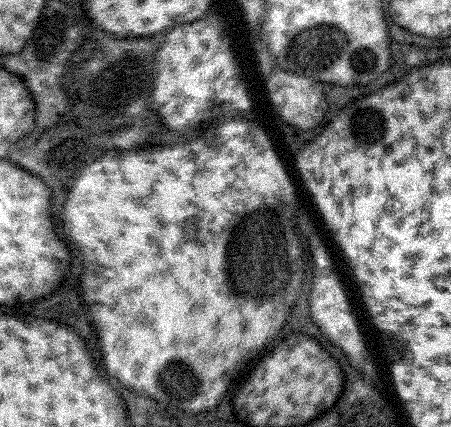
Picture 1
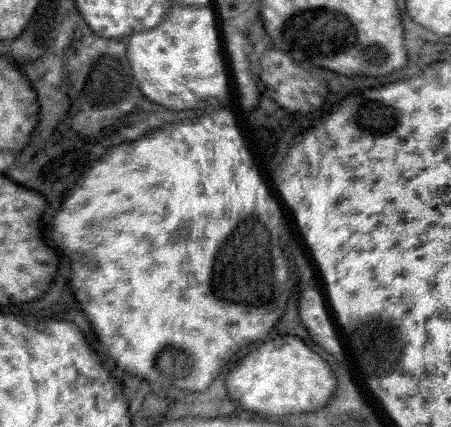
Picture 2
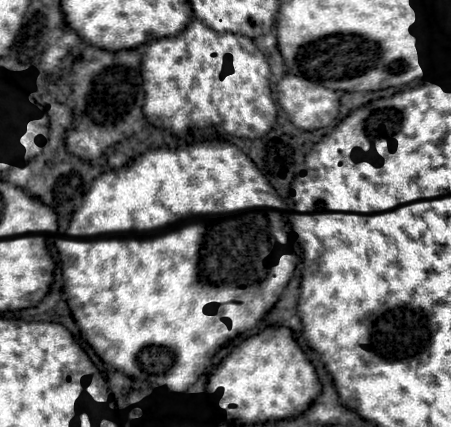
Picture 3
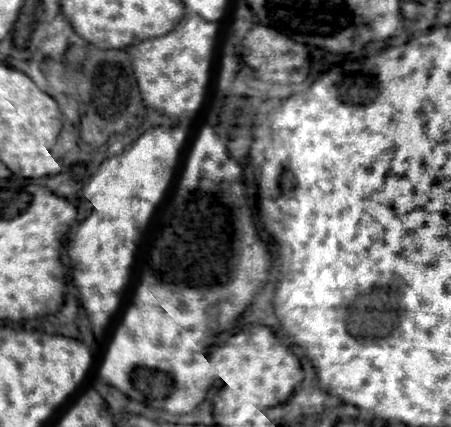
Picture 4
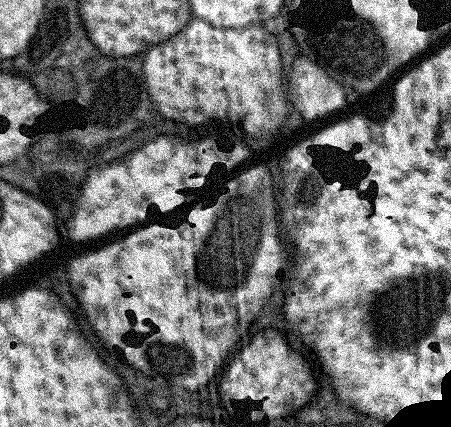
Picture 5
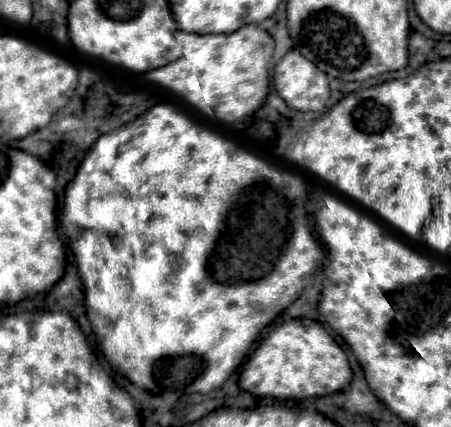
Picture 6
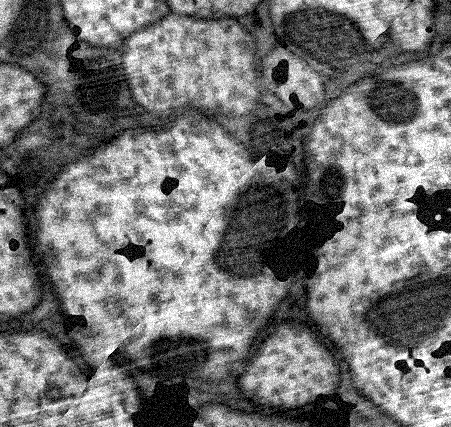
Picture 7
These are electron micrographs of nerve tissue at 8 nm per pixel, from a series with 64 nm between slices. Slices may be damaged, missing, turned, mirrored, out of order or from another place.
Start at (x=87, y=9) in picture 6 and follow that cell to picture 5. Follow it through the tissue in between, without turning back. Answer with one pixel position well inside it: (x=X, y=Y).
(x=133, y=0)

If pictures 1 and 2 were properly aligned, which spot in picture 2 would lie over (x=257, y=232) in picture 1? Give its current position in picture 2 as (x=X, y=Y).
(x=245, y=250)

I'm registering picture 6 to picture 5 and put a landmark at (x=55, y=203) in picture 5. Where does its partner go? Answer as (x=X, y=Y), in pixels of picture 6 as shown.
(x=61, y=169)

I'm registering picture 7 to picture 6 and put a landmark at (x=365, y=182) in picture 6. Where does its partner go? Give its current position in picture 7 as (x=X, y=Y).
(x=388, y=161)

